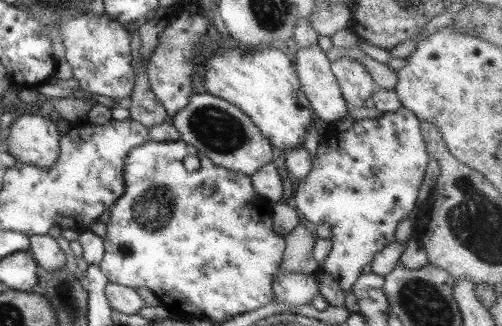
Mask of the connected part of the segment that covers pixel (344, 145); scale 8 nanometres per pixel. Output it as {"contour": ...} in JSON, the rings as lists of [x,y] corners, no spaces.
{"contour":[[[400,106],[396,111],[383,112],[376,118],[356,120],[349,130],[329,127],[325,131],[324,141],[317,147],[308,175],[295,183],[291,203],[302,220],[307,219],[316,226],[324,223],[330,225],[332,249],[320,265],[320,272],[330,273],[344,292],[352,289],[362,274],[362,267],[371,265],[376,252],[395,241],[398,223],[413,216],[430,160],[420,124],[421,121],[412,111]]]}

